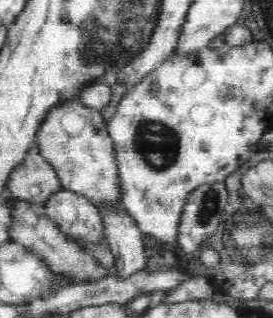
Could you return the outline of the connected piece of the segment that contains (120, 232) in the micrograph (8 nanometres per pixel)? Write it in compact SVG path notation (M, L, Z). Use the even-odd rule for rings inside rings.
M114 212L102 215L107 227L109 248L115 257L112 277L123 281L146 266L147 259L141 243L142 233L137 224L124 214L120 216L118 212Z

